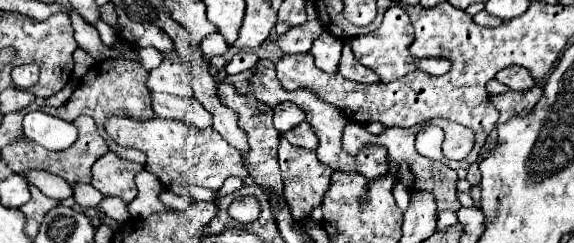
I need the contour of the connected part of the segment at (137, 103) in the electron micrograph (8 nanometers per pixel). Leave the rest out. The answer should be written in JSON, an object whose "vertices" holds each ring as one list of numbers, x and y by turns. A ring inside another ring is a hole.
{"vertices":[[106,59,100,63,94,63,90,67,90,71,82,77,80,87,72,93,72,97,58,109,54,107,44,107,46,113,60,117,64,121,74,121,78,115,90,115,96,121,98,132,106,141,110,151,114,151,116,155,124,157,142,165,145,164,146,156,143,152,128,147,120,147,116,141,112,141,112,137,104,131,104,119,110,119,112,115,116,117,128,117,128,119,152,119,150,117,150,91,146,89,146,71,142,67,138,67,138,63,128,61,128,59],[146,107,148,107,148,115,146,115]]}

